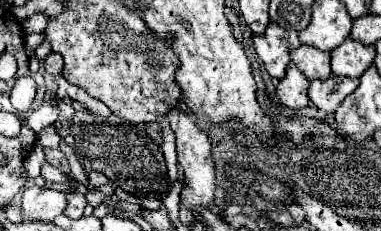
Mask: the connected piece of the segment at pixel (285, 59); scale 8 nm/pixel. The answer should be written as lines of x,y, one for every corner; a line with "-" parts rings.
276,23
268,25
268,31
264,35
254,37
254,49
258,57
264,61
266,71
272,79
282,79
286,75
286,67
290,65
290,53
292,47
300,47
300,39
296,31
282,29

